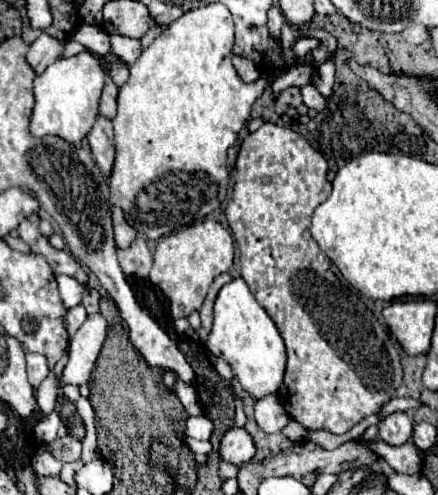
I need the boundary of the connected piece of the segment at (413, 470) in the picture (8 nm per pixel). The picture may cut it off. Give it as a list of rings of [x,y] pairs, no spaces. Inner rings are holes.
[[[378,440],[378,442],[370,442],[370,448],[382,458],[386,458],[390,468],[398,474],[418,474],[420,472],[422,458],[414,444],[404,444],[402,448],[394,448]]]

